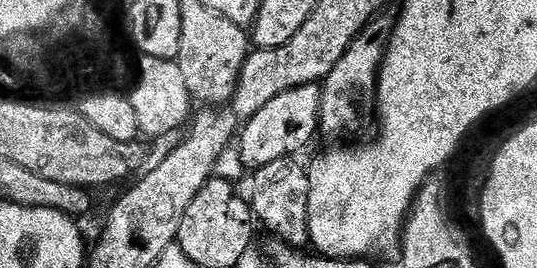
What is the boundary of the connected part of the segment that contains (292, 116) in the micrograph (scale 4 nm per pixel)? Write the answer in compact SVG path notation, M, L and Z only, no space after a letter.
M319 85L290 88L290 92L274 96L270 104L258 108L256 115L243 123L238 134L238 147L249 171L258 171L274 160L299 155L299 150L311 144L312 137L317 137L320 129L320 92Z

